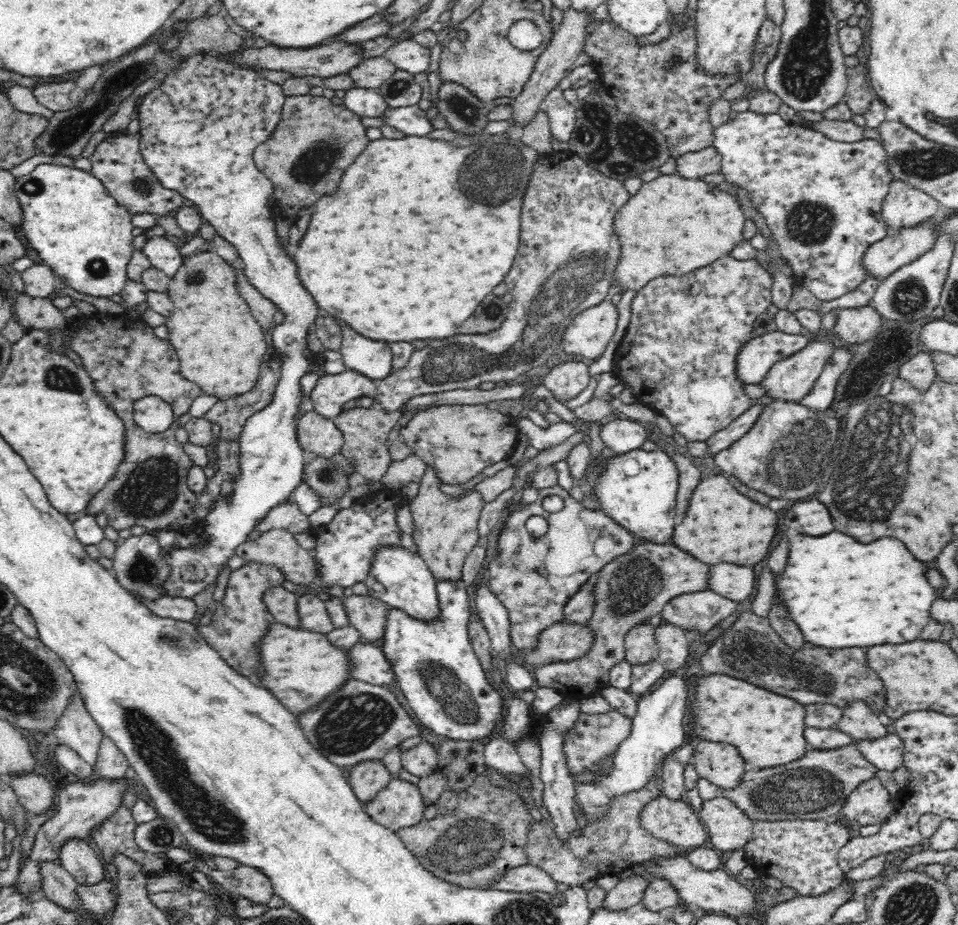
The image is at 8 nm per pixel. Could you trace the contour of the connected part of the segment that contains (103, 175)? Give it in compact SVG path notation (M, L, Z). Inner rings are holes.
M136 133L127 135L110 135L95 148L89 157L94 176L104 183L109 194L124 206L132 214L156 214L168 215L168 212L176 211L187 205L183 197L176 191L162 188L158 179L151 174L151 170L145 165L144 159L139 151L139 135Z

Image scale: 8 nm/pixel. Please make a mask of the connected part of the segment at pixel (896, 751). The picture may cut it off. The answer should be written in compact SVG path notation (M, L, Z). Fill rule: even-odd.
M887 734L877 740L858 741L856 744L866 760L880 770L892 772L903 765L905 745L896 734Z

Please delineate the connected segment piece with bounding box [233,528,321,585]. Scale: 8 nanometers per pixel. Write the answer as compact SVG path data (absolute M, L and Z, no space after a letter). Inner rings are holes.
M283 528L262 531L256 539L242 541L242 544L236 546L233 552L248 563L254 561L278 565L286 573L288 580L296 585L310 585L321 576L321 564L318 561L317 552L302 547L298 543L297 535Z

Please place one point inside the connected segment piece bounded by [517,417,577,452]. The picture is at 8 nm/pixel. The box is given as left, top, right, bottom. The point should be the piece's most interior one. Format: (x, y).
(541, 438)

